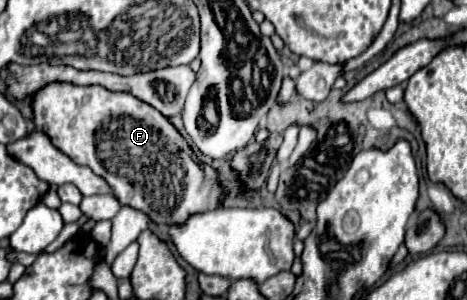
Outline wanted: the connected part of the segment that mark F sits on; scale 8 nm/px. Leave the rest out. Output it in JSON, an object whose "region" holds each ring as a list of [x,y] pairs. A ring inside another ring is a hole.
{"region":[[[70,82],[46,84],[32,100],[34,128],[50,138],[58,150],[80,166],[88,166],[94,174],[108,180],[120,204],[144,210],[156,224],[184,222],[194,212],[218,206],[222,190],[216,186],[216,172],[196,162],[186,140],[176,128],[152,106],[126,92],[112,92],[104,86],[74,86]]]}

